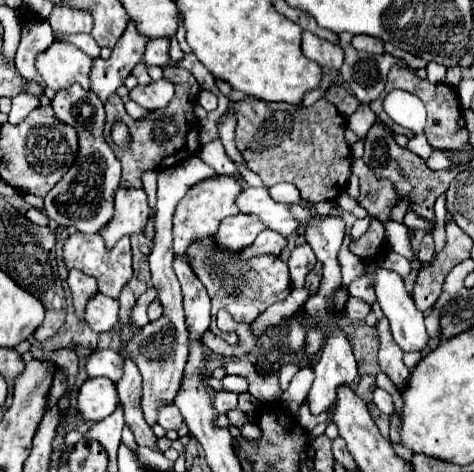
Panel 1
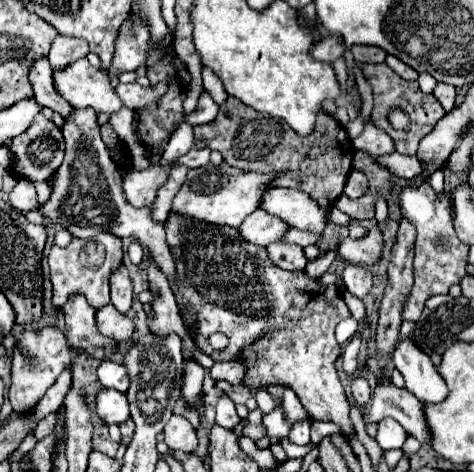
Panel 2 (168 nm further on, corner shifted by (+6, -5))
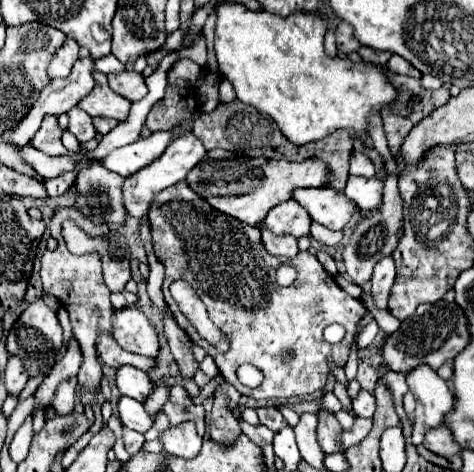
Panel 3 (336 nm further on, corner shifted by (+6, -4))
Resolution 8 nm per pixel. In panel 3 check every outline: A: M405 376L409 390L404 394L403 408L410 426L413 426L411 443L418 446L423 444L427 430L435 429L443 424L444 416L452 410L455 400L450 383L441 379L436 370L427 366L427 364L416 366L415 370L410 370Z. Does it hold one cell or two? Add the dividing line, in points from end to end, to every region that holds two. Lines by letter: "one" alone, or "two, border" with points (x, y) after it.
A: two, border (409, 389), (414, 397), (413, 425)

